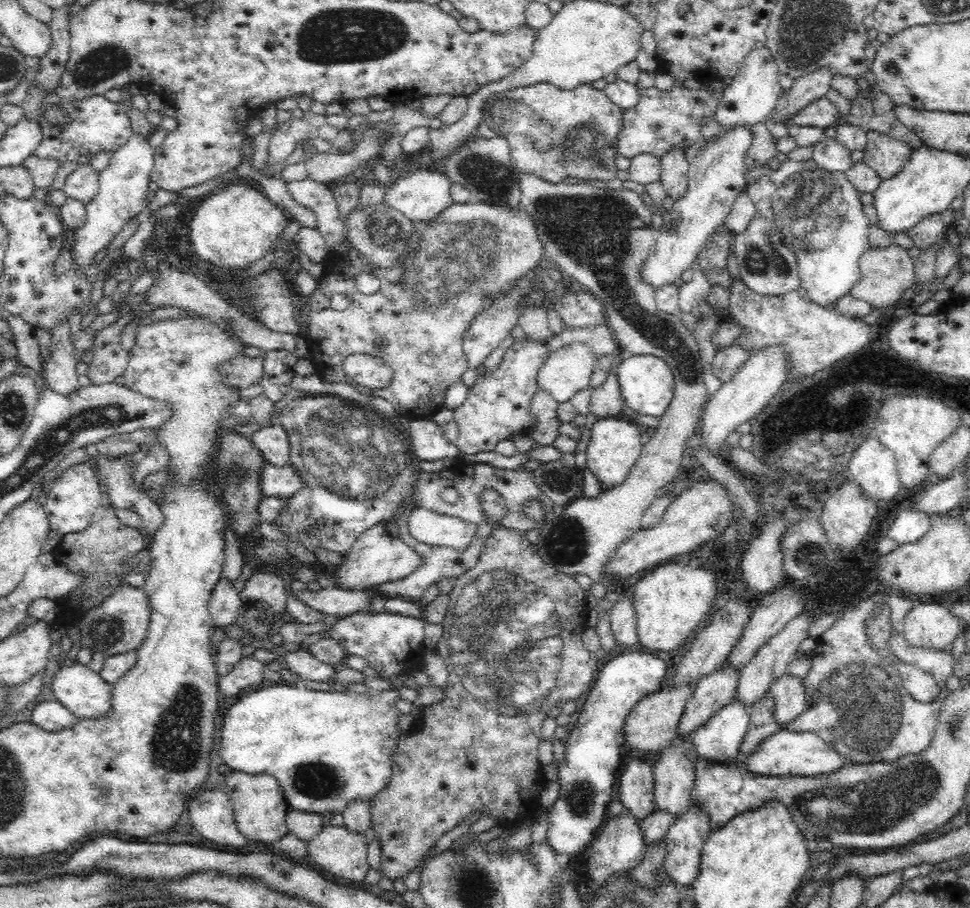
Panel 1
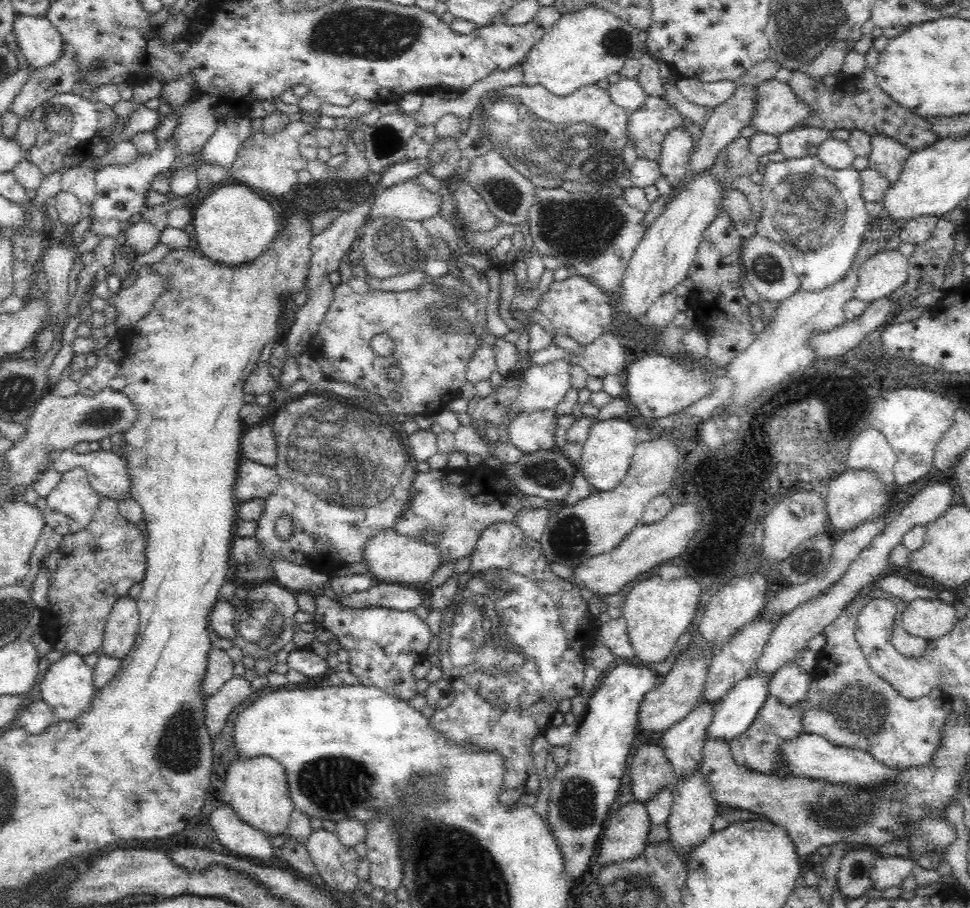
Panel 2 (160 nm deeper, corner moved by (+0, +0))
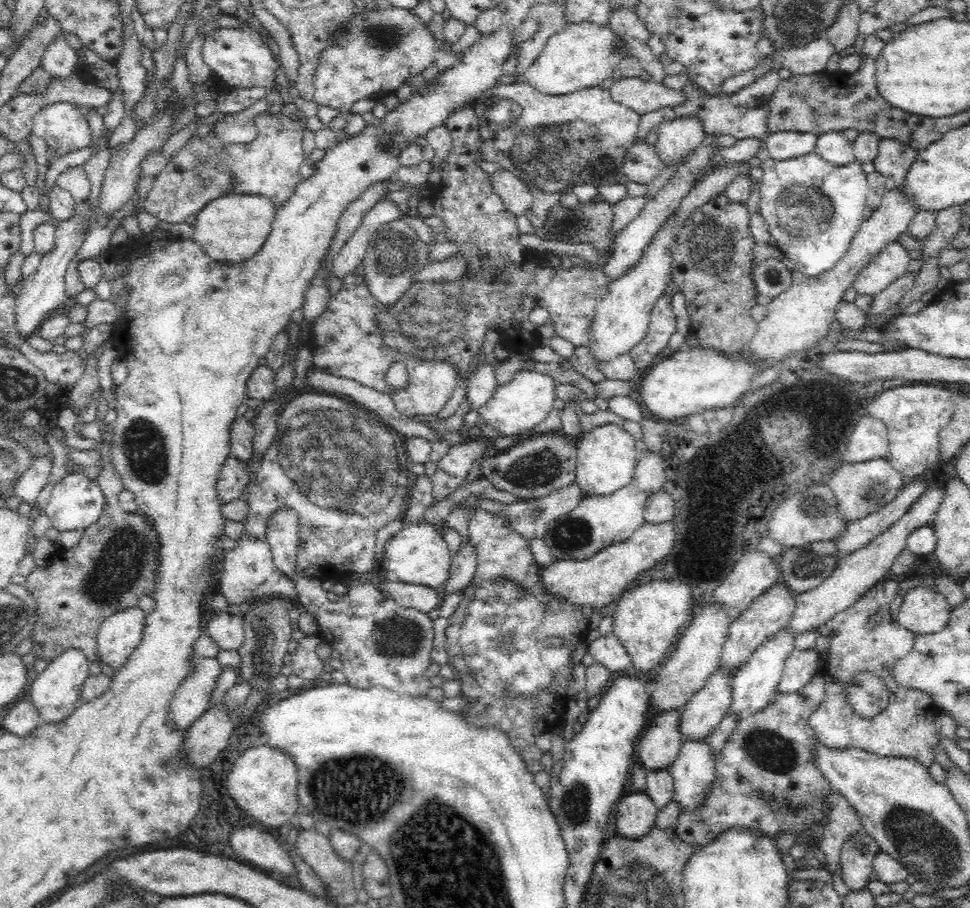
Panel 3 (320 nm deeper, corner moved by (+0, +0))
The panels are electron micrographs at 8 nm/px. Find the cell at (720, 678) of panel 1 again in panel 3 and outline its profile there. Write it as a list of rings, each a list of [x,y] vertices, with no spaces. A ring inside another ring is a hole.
[[[773,585],[770,588],[766,588],[765,592],[760,594],[758,598],[744,610],[738,617],[736,617],[729,626],[729,632],[727,634],[727,639],[723,644],[723,651],[721,657],[719,658],[719,668],[721,670],[732,669],[732,672],[736,672],[750,658],[754,650],[758,649],[758,646],[762,645],[762,642],[768,641],[768,638],[772,634],[776,634],[778,630],[787,626],[789,620],[795,611],[795,598],[790,595],[790,589],[786,588],[784,585]]]

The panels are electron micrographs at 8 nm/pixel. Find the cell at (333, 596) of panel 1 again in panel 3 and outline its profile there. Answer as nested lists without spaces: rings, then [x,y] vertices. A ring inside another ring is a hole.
[[[386,580],[381,584],[381,590],[387,592],[404,608],[416,608],[420,612],[428,614],[434,608],[439,607],[440,596],[438,596],[438,592],[428,586]]]

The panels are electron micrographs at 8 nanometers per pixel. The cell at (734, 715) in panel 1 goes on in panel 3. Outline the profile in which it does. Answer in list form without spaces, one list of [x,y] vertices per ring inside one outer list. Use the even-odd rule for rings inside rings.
[[[786,626],[776,634],[772,634],[768,641],[762,642],[758,649],[734,672],[731,680],[731,705],[729,714],[733,714],[736,718],[746,718],[751,714],[760,712],[764,706],[774,698],[777,693],[777,686],[780,682],[786,659],[791,655],[795,646],[796,634],[793,634],[789,627]]]

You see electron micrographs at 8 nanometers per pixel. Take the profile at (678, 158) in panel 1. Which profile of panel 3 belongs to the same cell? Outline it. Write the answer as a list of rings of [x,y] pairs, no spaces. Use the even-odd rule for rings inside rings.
[[[694,116],[664,120],[657,129],[658,140],[653,145],[663,165],[680,162],[700,146],[706,136],[702,121]]]

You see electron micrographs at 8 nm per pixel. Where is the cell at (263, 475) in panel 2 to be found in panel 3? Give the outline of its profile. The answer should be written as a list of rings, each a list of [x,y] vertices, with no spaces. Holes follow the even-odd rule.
[[[231,454],[224,458],[224,464],[216,478],[216,494],[221,504],[236,500],[245,492],[246,486],[251,483],[253,475],[246,473],[246,466],[242,460],[234,458]]]

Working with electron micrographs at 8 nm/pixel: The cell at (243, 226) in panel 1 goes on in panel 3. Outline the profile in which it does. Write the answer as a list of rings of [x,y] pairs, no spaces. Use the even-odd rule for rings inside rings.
[[[229,194],[212,199],[196,215],[193,239],[213,261],[237,264],[252,258],[262,248],[270,232],[277,207],[268,198],[258,195]]]

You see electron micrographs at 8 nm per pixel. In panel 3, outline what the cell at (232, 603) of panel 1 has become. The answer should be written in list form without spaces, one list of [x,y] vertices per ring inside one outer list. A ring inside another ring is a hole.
[[[229,612],[208,618],[208,635],[217,644],[219,650],[239,650],[244,642],[242,620],[241,615],[232,615]]]

